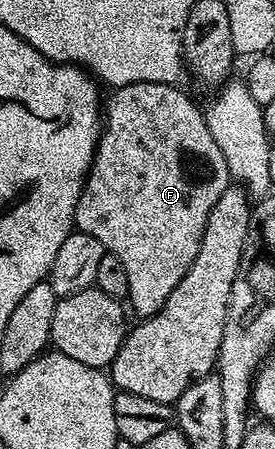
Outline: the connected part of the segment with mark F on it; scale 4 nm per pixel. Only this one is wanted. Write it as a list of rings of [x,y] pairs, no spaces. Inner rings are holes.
[[[144,81],[119,85],[110,92],[113,94],[103,105],[101,138],[75,207],[76,228],[95,235],[105,250],[123,262],[129,284],[127,305],[141,319],[155,315],[159,307],[167,303],[167,295],[175,291],[179,279],[183,279],[191,263],[195,263],[207,227],[207,215],[211,215],[211,207],[219,203],[219,195],[231,184],[226,153],[219,151],[219,143],[205,121],[202,106],[197,106],[177,88],[176,84]]]

